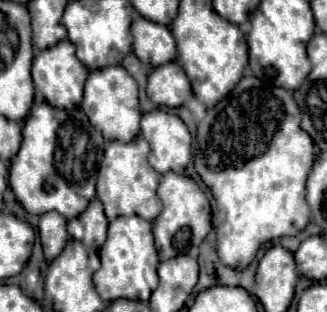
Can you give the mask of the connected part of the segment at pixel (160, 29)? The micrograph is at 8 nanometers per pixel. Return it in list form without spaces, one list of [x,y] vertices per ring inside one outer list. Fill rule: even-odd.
[[[136,17],[132,21],[132,37],[134,37],[134,55],[150,67],[158,67],[162,63],[176,59],[176,43],[168,27],[152,23],[148,19]]]

